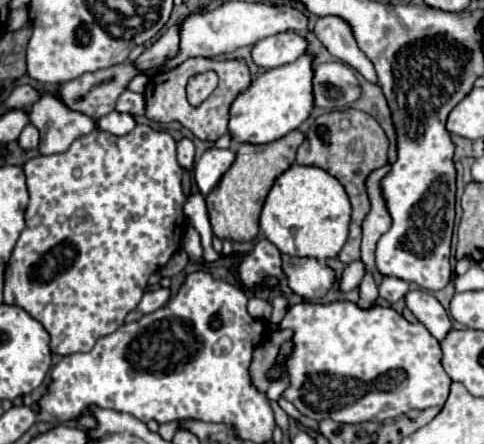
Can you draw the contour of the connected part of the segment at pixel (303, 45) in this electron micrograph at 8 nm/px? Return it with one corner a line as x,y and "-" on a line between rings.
279,33
257,41
251,49
251,59
257,67
275,69
293,63
307,51
307,41
297,33

